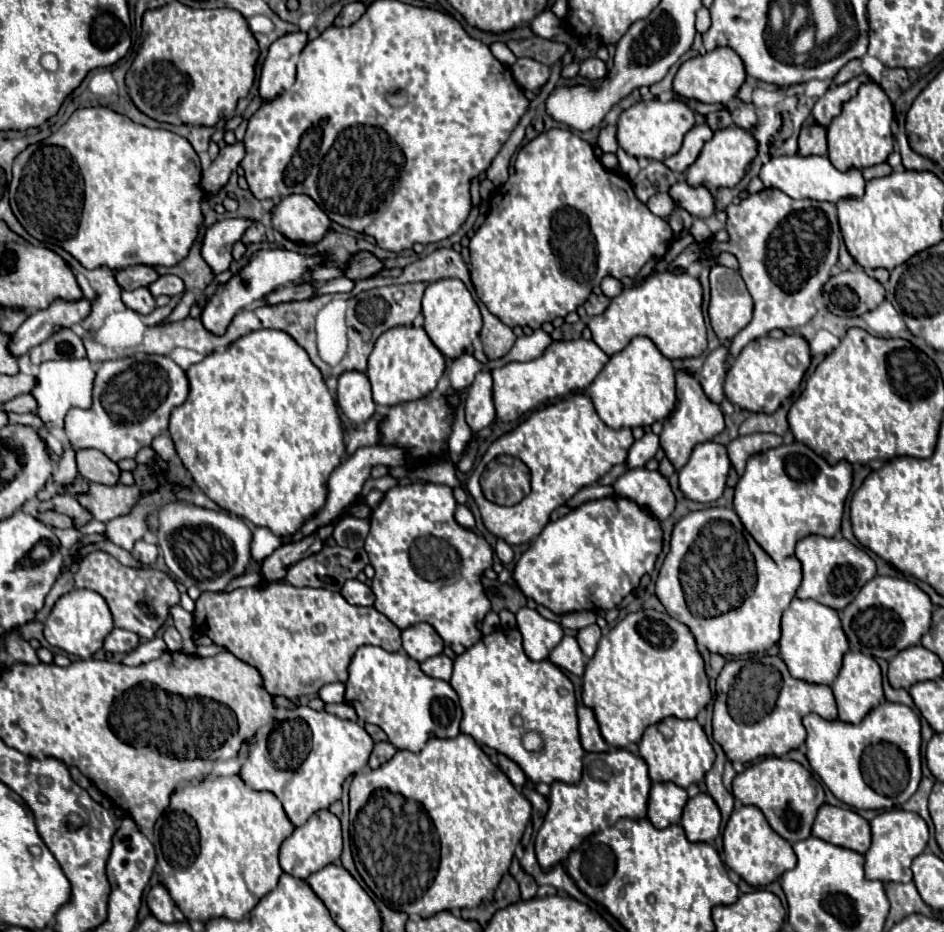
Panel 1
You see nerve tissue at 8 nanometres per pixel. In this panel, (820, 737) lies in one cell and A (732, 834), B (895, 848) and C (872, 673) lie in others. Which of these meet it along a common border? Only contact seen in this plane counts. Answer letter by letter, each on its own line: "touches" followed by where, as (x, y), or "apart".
A: apart
B: touches (892, 808)
C: touches (863, 717)

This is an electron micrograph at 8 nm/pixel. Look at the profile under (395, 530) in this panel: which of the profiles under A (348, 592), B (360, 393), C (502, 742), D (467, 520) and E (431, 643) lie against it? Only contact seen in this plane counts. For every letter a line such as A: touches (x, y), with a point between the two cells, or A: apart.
A: touches (372, 595)
B: apart
C: touches (475, 643)
D: touches (457, 522)
E: touches (431, 626)

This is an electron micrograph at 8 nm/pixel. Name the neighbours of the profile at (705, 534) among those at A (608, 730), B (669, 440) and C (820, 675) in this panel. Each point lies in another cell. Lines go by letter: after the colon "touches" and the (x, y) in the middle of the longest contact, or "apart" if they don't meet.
A: touches (685, 626)
B: apart
C: touches (781, 617)

